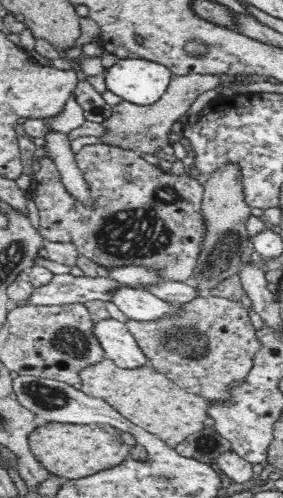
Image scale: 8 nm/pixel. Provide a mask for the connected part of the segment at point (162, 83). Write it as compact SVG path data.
M144 58L120 59L103 71L107 90L135 105L151 105L166 92L171 70Z

